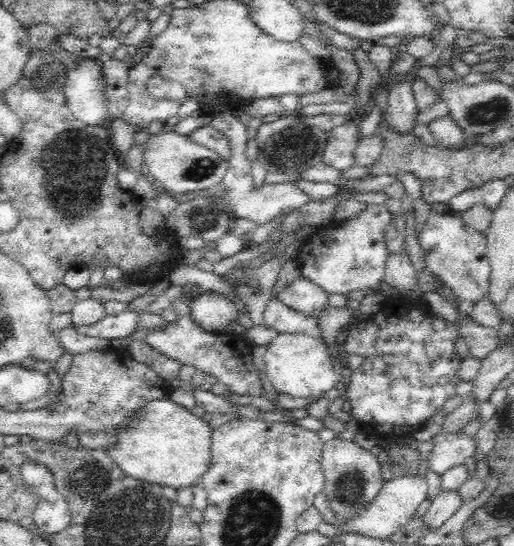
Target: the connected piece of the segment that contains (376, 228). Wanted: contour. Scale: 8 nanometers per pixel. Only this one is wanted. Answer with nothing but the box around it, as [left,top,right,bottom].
[293,205,393,296]

